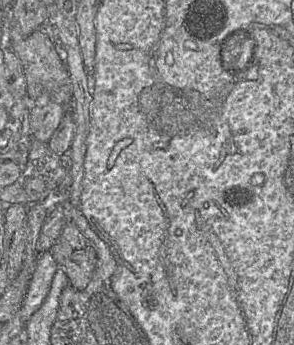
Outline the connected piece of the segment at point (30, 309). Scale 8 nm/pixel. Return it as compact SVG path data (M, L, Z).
M50 250L40 254L20 307L24 322L27 322L44 302L58 268L59 266Z

